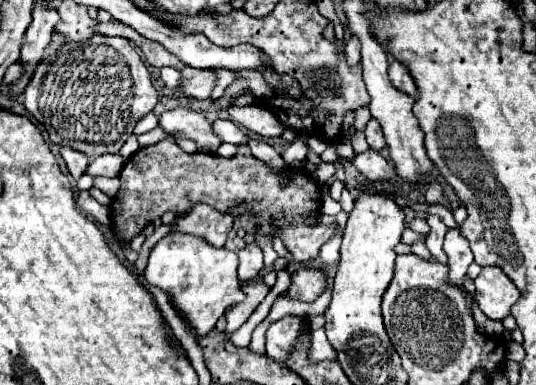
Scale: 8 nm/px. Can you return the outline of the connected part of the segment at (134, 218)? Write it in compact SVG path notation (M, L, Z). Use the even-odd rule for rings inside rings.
M171 137L151 145L151 147L143 147L139 149L133 157L127 159L119 181L121 181L121 189L115 197L115 201L111 203L111 219L113 219L113 229L117 233L117 237L123 241L131 241L133 235L137 235L139 231L143 231L153 219L161 217L163 213L171 211L175 215L185 215L193 205L197 203L207 203L211 207L215 207L217 211L223 213L233 213L233 215L241 215L239 221L235 221L235 229L245 229L247 233L255 233L255 223L261 223L261 231L267 235L273 235L279 231L281 241L285 243L285 247L289 249L289 253L293 255L293 259L297 263L315 259L319 253L319 247L335 233L337 225L323 225L317 221L315 227L307 227L303 223L305 215L315 215L319 213L319 185L313 181L311 175L303 173L303 171L289 171L285 177L283 187L279 187L279 177L275 173L271 173L267 169L265 163L261 163L259 159L255 159L249 151L247 145L239 145L239 151L235 157L231 159L223 159L217 155L209 155L209 153L185 153ZM249 211L255 211L257 217L249 217Z

